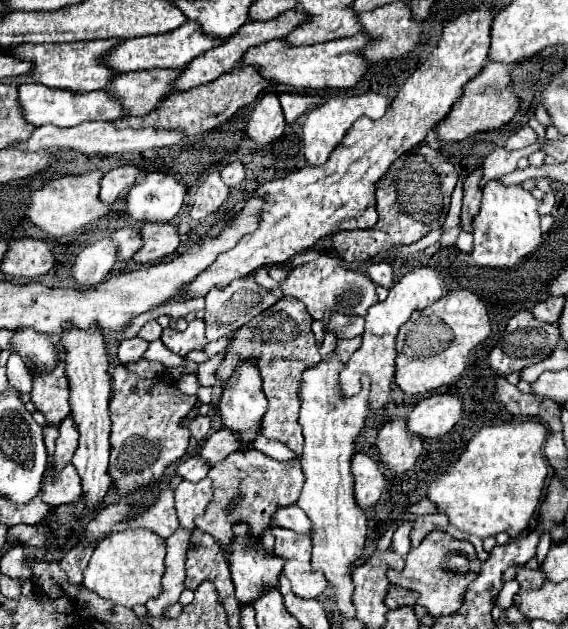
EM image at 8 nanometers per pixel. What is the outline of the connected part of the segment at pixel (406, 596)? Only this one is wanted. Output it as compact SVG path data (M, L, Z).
M391 585L391 589L387 591L387 597L385 597L385 605L389 609L401 607L401 605L415 605L415 601L417 601L415 591L409 591L409 589L403 589L403 587L395 587L395 585Z

